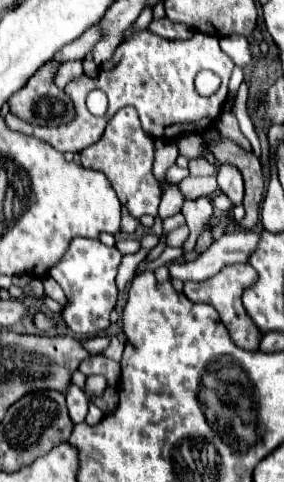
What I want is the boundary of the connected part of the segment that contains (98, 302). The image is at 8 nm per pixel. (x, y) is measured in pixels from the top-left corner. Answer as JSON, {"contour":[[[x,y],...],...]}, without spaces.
{"contour":[[[76,237],[72,239],[64,259],[50,271],[52,279],[58,281],[58,285],[64,289],[68,297],[68,303],[64,309],[64,321],[74,333],[82,337],[96,337],[102,329],[110,325],[108,315],[114,309],[116,297],[118,297],[114,279],[118,273],[120,259],[122,259],[122,253],[116,247],[106,247],[98,239]]]}

